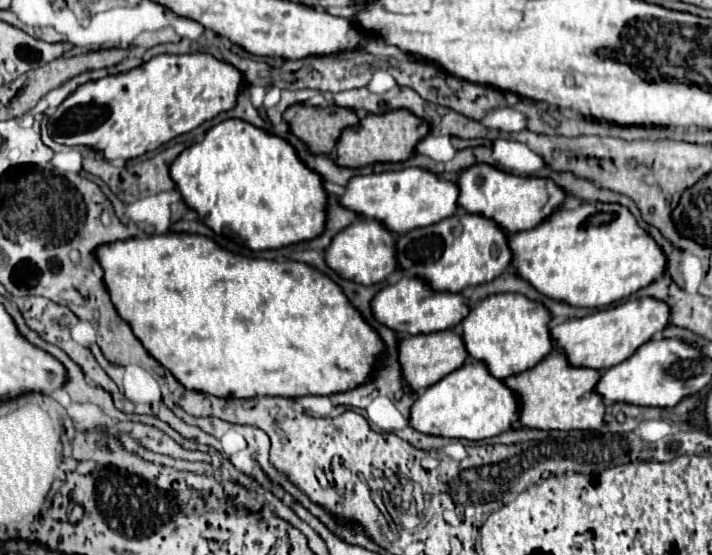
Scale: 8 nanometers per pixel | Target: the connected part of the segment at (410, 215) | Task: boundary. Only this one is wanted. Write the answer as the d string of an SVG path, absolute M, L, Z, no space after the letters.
M409 167L353 177L345 187L341 203L363 217L379 219L387 225L389 231L401 235L405 231L413 231L415 227L429 227L431 223L439 223L439 219L447 219L447 215L455 215L455 211L459 209L457 197L457 183L439 179L427 169Z

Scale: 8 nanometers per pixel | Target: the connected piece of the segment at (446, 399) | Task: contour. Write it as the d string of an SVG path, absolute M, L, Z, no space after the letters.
M467 359L463 367L445 375L439 383L427 387L415 399L411 409L411 427L427 435L443 435L455 439L479 441L497 437L513 429L519 419L519 407L515 407L515 395L503 387L501 379L495 379L485 363L479 359Z

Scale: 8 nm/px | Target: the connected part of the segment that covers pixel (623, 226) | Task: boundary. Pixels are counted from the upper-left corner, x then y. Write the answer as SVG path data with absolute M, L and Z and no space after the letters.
M583 203L575 209L561 209L539 227L511 235L509 247L517 275L527 279L543 295L575 307L613 305L651 285L655 279L661 279L667 271L665 253L657 247L655 239L637 225L635 215L619 203Z

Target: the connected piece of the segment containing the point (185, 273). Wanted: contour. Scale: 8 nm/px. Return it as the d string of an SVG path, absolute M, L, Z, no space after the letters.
M169 233L169 235L153 235L153 237L133 237L133 239L127 239L127 241L117 241L117 243L111 243L111 245L103 245L97 249L97 255L99 255L99 263L101 267L105 269L105 285L107 285L107 291L111 295L111 301L113 305L117 307L119 315L131 325L133 333L141 339L141 343L145 345L145 349L163 365L167 367L173 377L185 385L187 389L193 389L193 391L201 391L201 393L211 393L211 395L217 395L217 397L237 397L237 399L245 399L245 397L257 397L257 395L265 395L265 397L305 397L305 395L335 395L339 391L351 391L351 387L359 387L359 383L367 383L367 379L371 379L371 375L375 375L375 367L381 367L383 363L379 363L383 357L385 357L385 341L381 339L381 335L365 321L363 313L347 299L347 295L343 293L343 289L327 275L319 273L315 267L307 265L307 263L299 263L299 261L267 261L267 259L253 259L253 257L245 257L245 255L239 255L239 253L231 253L229 249L221 247L219 243L215 243L213 239L209 237L203 237L203 235L189 235L189 233Z

